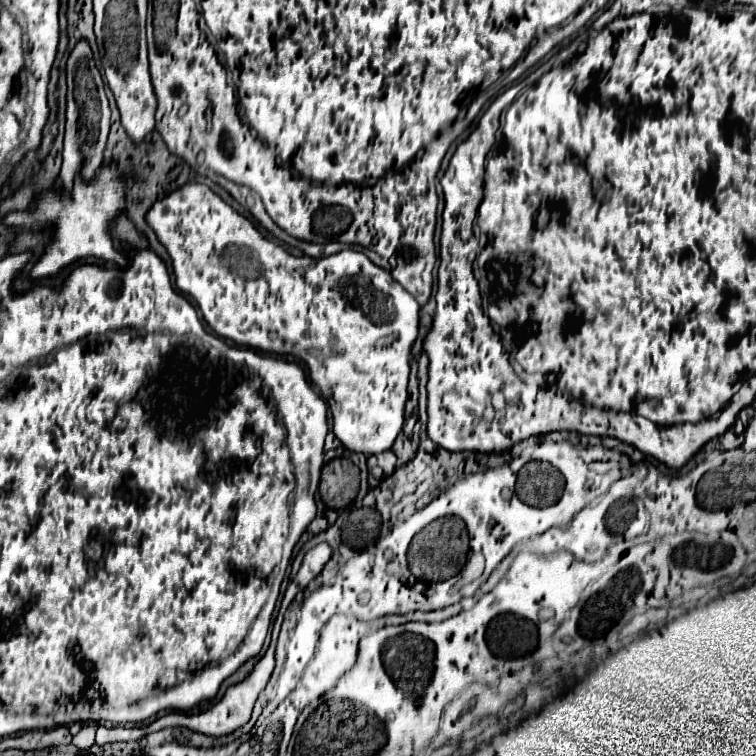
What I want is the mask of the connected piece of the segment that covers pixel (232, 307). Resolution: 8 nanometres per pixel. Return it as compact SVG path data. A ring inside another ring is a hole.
M188 183L182 189L172 191L168 197L160 199L154 203L154 207L148 211L146 215L148 225L156 231L160 243L168 249L168 255L172 257L172 265L174 265L174 275L176 275L176 285L194 297L194 301L198 303L206 323L222 337L232 339L238 345L246 345L246 347L254 347L254 349L262 349L262 351L272 351L272 353L280 353L280 355L296 355L298 359L302 359L308 367L310 379L312 383L322 391L322 399L328 403L330 411L332 411L332 431L334 435L342 441L342 445L354 453L366 453L366 455L376 455L376 453L384 453L392 447L392 443L396 441L398 433L402 431L404 425L404 405L408 399L408 375L410 375L410 347L418 335L418 303L414 301L414 297L404 291L404 287L400 283L396 283L392 279L392 275L374 265L364 253L356 253L356 251L340 251L336 255L324 257L324 259L314 259L314 257L294 257L290 253L286 253L282 247L270 243L268 239L264 239L260 235L260 231L240 213L236 213L230 205L226 205L216 193L210 191L210 187L200 185L200 183Z

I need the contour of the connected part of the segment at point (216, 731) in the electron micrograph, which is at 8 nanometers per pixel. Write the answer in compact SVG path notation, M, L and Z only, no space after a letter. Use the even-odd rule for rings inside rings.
M272 637L270 647L266 649L264 657L256 663L254 671L246 677L246 681L242 681L240 685L230 687L230 691L226 691L224 697L222 697L218 703L214 703L210 709L206 709L206 711L202 711L202 713L178 713L178 711L166 713L164 717L158 717L156 721L152 721L152 723L146 725L146 727L114 727L114 729L112 729L112 741L120 741L122 737L118 737L118 735L120 735L122 731L128 731L128 737L124 737L124 741L138 741L140 737L146 737L148 733L160 731L160 729L164 729L164 727L186 727L186 729L190 729L190 731L204 733L204 735L212 735L212 737L222 737L222 735L232 733L232 731L238 729L238 727L242 727L244 723L248 723L250 713L252 713L252 707L254 707L254 701L258 699L260 691L266 687L266 683L268 683L268 679L270 679L270 673L272 673L272 669L274 669L274 647L276 647L276 645L274 645L274 639L276 639L276 637Z

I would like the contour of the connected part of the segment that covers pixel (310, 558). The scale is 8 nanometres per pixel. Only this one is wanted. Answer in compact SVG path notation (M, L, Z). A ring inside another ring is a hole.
M318 543L316 547L312 547L306 555L304 555L304 561L302 561L302 567L298 571L298 575L294 577L294 581L288 585L286 593L284 593L284 599L282 599L282 605L280 605L280 617L278 617L278 623L276 623L276 633L278 633L278 625L282 621L282 615L286 611L286 607L290 605L290 601L294 599L294 595L298 591L304 591L306 585L322 571L322 567L328 563L332 551L330 551L330 545L328 543Z

